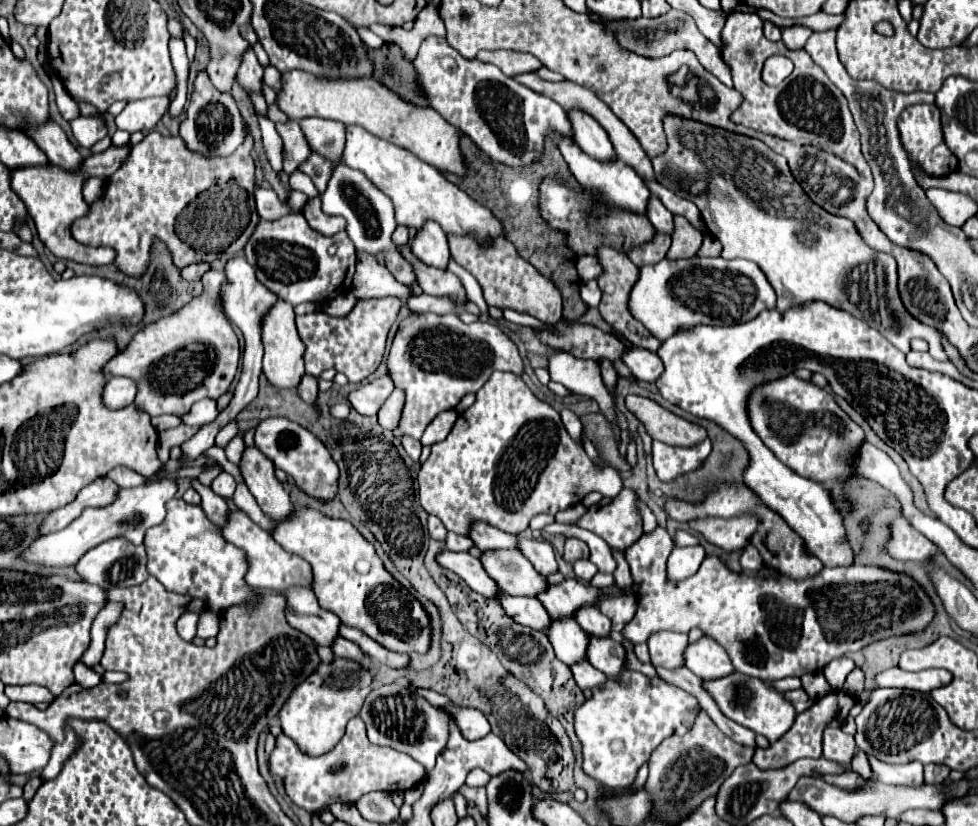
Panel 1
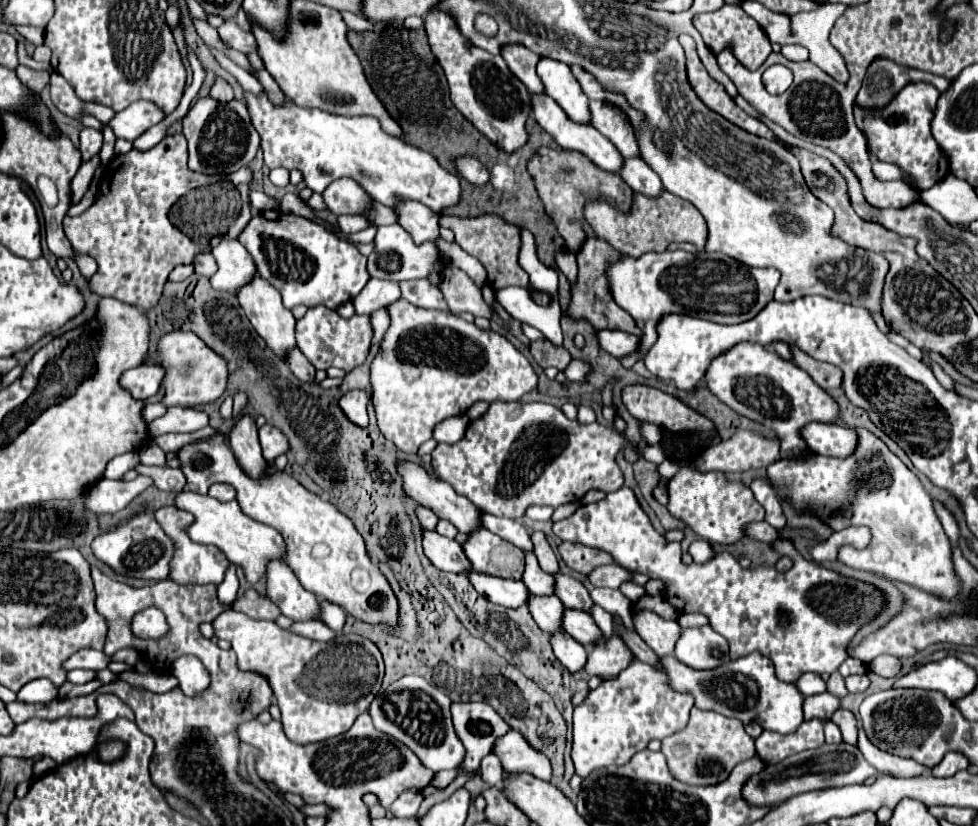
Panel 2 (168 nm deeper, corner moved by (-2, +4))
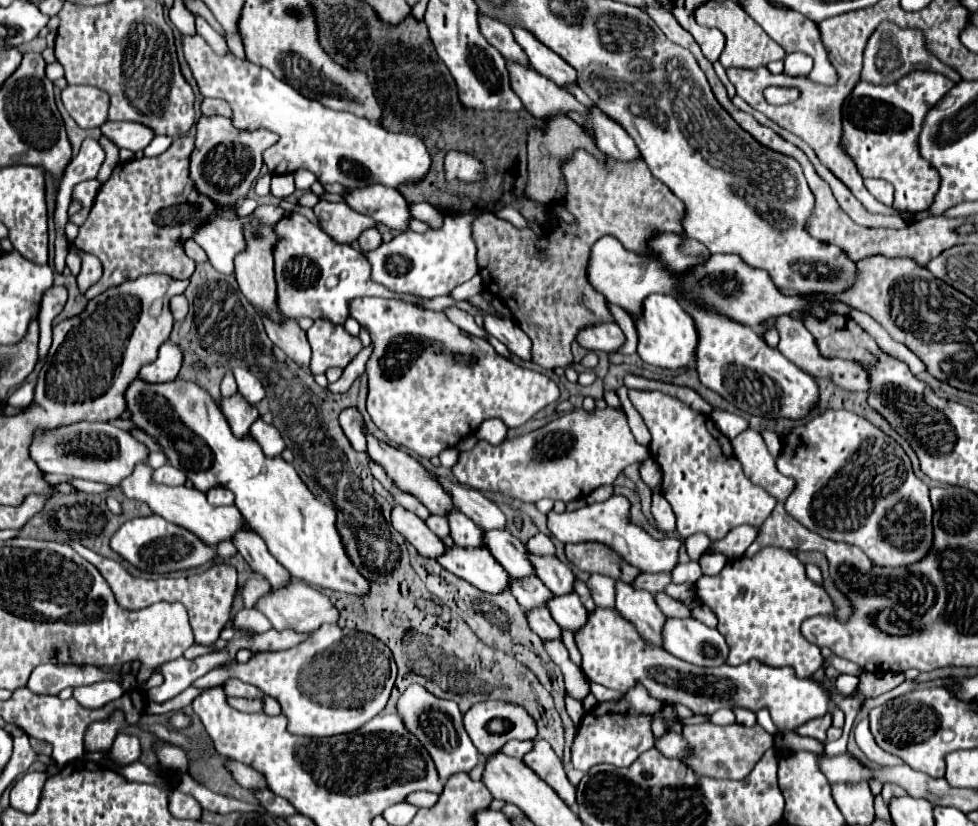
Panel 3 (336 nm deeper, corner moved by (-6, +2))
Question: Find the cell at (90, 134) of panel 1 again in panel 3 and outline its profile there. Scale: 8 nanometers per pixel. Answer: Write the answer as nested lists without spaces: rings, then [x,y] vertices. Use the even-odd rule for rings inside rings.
[[[86,139],[78,151],[78,155],[70,161],[66,167],[66,173],[60,181],[60,191],[58,191],[58,205],[56,205],[56,269],[62,273],[66,267],[66,223],[68,223],[68,205],[70,205],[70,195],[72,187],[80,181],[96,179],[100,165],[104,163],[104,151],[98,141]]]

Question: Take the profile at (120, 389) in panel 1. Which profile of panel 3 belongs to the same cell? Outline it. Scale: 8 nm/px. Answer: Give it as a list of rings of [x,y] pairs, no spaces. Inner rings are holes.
[[[166,341],[162,343],[160,351],[158,351],[158,359],[144,365],[140,369],[140,379],[148,381],[148,383],[164,383],[164,381],[174,381],[180,367],[182,367],[182,347],[178,343]]]

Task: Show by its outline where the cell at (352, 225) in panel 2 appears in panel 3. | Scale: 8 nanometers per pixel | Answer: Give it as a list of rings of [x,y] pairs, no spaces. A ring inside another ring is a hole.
[[[366,229],[366,231],[360,235],[358,245],[360,245],[362,251],[370,251],[370,249],[382,245],[382,235],[378,233],[378,229]]]

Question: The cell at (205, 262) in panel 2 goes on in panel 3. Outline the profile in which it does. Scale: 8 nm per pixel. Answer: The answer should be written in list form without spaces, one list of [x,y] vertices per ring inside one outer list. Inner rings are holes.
[[[192,239],[184,241],[184,251],[186,251],[186,255],[188,255],[190,259],[194,259],[196,263],[204,263],[204,261],[208,261],[206,253],[202,251],[202,247],[200,247],[196,241],[192,241]]]

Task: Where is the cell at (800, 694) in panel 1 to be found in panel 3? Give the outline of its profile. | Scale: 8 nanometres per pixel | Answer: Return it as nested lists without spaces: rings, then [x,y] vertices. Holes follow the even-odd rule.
[[[828,713],[826,717],[808,721],[806,725],[800,725],[798,729],[794,729],[796,733],[802,733],[804,737],[814,737],[818,741],[826,741],[826,729],[832,725],[832,715]]]

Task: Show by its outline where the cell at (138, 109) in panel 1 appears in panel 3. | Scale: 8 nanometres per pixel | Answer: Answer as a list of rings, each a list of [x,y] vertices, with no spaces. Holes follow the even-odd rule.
[[[106,121],[102,127],[102,135],[108,137],[120,149],[130,149],[134,153],[144,151],[152,141],[154,133],[138,123],[132,121]]]

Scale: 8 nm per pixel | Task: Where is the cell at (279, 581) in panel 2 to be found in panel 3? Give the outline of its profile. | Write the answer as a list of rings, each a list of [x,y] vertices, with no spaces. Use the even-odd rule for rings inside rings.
[[[242,527],[238,535],[234,535],[232,543],[238,549],[238,553],[246,559],[246,563],[256,573],[266,577],[274,589],[280,589],[282,585],[290,583],[290,573],[270,555],[262,537],[258,537],[254,531]]]

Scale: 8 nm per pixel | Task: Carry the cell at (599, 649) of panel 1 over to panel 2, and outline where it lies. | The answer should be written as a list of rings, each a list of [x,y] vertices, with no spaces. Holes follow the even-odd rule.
[[[566,609],[564,611],[564,619],[562,619],[562,629],[572,635],[574,639],[578,639],[578,643],[582,643],[584,647],[594,645],[594,643],[602,643],[604,635],[598,629],[598,625],[594,623],[590,613],[584,611],[574,611],[574,609]]]

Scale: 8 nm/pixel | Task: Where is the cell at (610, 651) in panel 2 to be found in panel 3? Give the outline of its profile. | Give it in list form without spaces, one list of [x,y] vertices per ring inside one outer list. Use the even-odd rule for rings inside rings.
[[[596,607],[588,613],[586,625],[574,631],[574,641],[582,655],[580,669],[588,681],[624,693],[640,683],[646,691],[650,691],[650,697],[666,703],[682,703],[694,715],[710,715],[724,707],[746,707],[750,711],[768,709],[780,731],[792,731],[814,717],[824,717],[832,705],[832,695],[822,683],[810,677],[800,679],[794,669],[788,667],[776,669],[760,665],[758,661],[748,661],[738,667],[690,665],[662,647],[650,645],[644,637],[640,637],[636,627],[630,621],[624,621],[624,617],[614,609]]]

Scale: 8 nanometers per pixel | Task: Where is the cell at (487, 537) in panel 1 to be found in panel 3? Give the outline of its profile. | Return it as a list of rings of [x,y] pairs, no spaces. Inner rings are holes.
[[[364,429],[364,433],[366,433],[366,441],[368,441],[368,449],[366,449],[366,451],[368,451],[370,459],[374,459],[376,463],[380,463],[402,491],[406,489],[406,493],[412,493],[414,497],[418,497],[418,499],[430,509],[430,513],[440,515],[440,517],[444,517],[444,515],[454,507],[450,495],[438,485],[438,481],[434,481],[434,475],[432,475],[428,469],[424,469],[414,457],[410,457],[410,455],[408,455],[406,451],[402,451],[402,449],[396,449],[396,447],[388,445],[388,443],[378,441],[368,429]]]

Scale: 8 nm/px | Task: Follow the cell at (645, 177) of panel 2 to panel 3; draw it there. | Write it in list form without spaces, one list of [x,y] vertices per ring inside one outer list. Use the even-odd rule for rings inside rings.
[[[590,107],[588,113],[590,113],[590,121],[594,121],[594,141],[602,153],[618,161],[632,161],[640,157],[638,149],[634,147],[634,141],[616,121],[604,115],[598,107]]]

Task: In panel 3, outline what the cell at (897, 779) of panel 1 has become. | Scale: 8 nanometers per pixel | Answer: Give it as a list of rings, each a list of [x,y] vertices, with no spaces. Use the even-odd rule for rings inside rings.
[[[866,717],[856,725],[854,735],[856,735],[858,747],[862,749],[862,753],[864,753],[872,763],[876,763],[876,765],[888,765],[888,767],[892,767],[892,765],[902,765],[902,763],[904,763],[902,759],[898,759],[898,757],[894,757],[894,755],[882,751],[882,749],[876,745],[876,741],[874,741],[874,737],[872,737],[872,733],[870,733],[868,719],[866,719]]]

